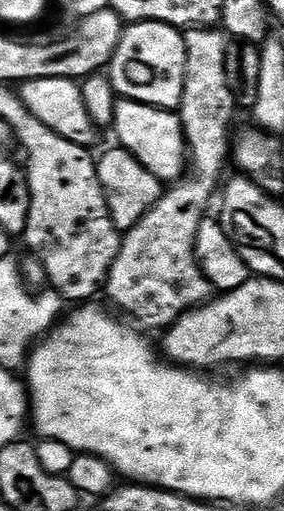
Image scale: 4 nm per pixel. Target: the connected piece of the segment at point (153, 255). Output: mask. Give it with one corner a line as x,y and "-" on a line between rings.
191,28
183,34
185,40
185,88
178,108
179,119
185,132
189,169
178,182
164,189
161,200
149,211
132,230
122,235
119,244
119,255
107,273
105,295
116,306
116,311
124,310
128,319
134,320
140,327
148,331
166,331
174,326
183,314
188,314
196,306
211,301
213,287
209,279
201,272
199,261
195,258
195,241
204,218
208,217
207,205
211,197
216,197
220,189
219,177
223,169
229,166
229,155
233,150
233,133
231,125
235,122
237,103
229,88
229,80
225,77
225,56
229,38
219,28

